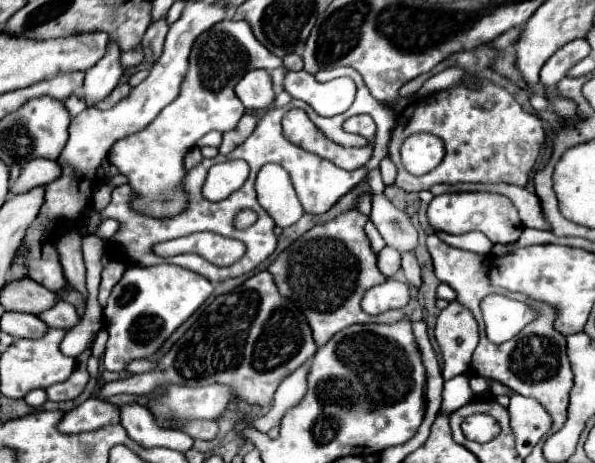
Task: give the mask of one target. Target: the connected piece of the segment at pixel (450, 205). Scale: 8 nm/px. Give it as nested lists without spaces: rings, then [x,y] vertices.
[[[464,192],[464,194],[442,194],[428,204],[428,224],[436,232],[464,234],[470,230],[484,232],[494,244],[514,244],[522,232],[518,212],[510,200],[488,192]]]

